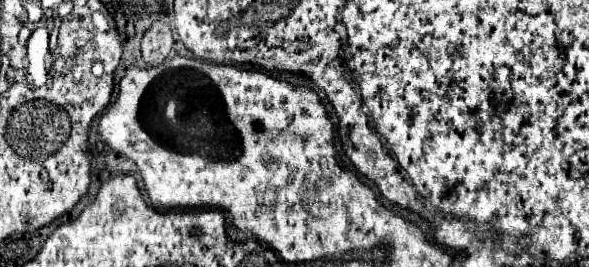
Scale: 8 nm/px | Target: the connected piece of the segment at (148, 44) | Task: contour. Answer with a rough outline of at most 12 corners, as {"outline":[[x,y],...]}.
{"outline":[[153,22],[141,42],[143,60],[159,66],[173,48],[169,24]]}

